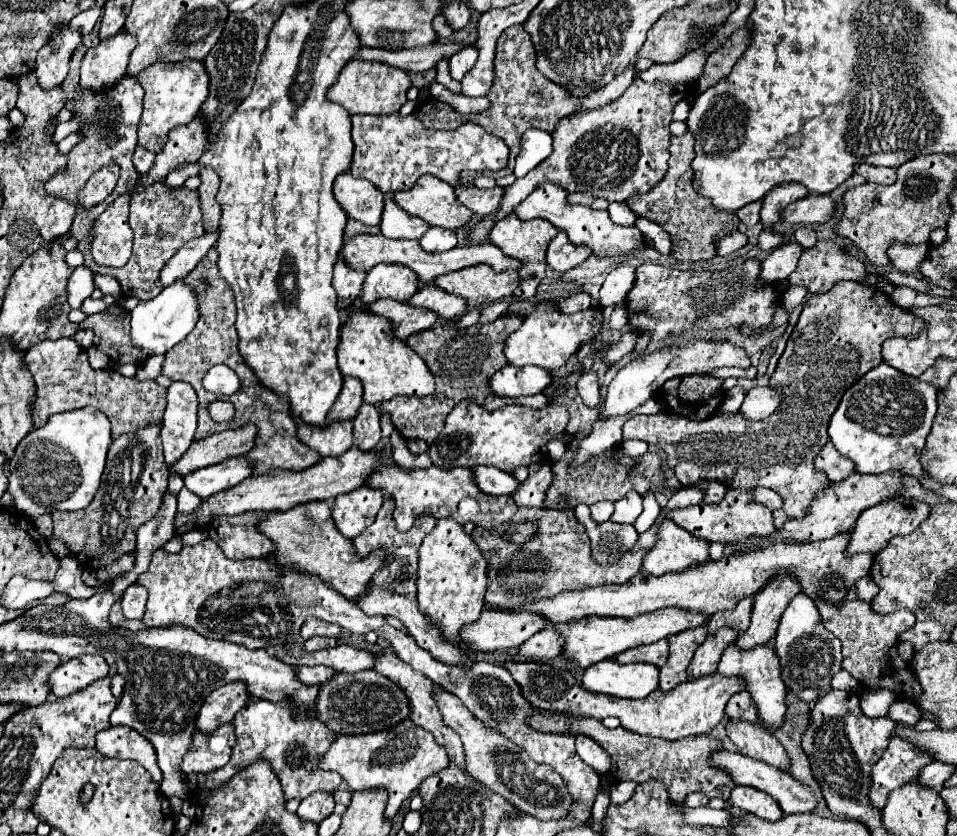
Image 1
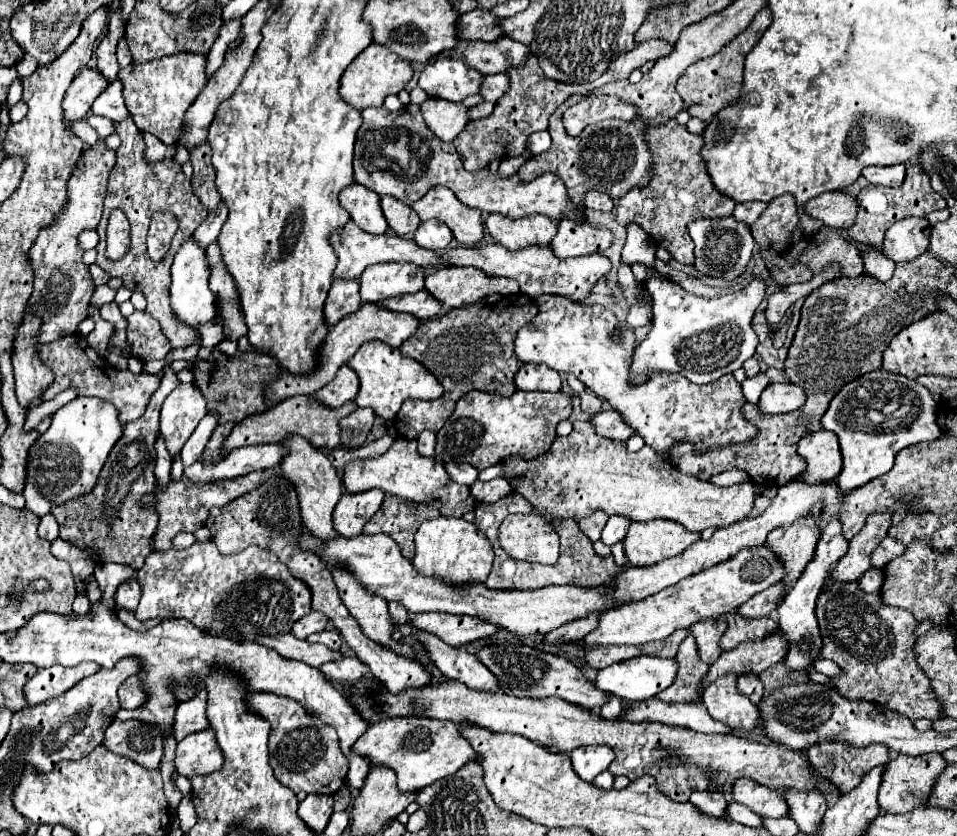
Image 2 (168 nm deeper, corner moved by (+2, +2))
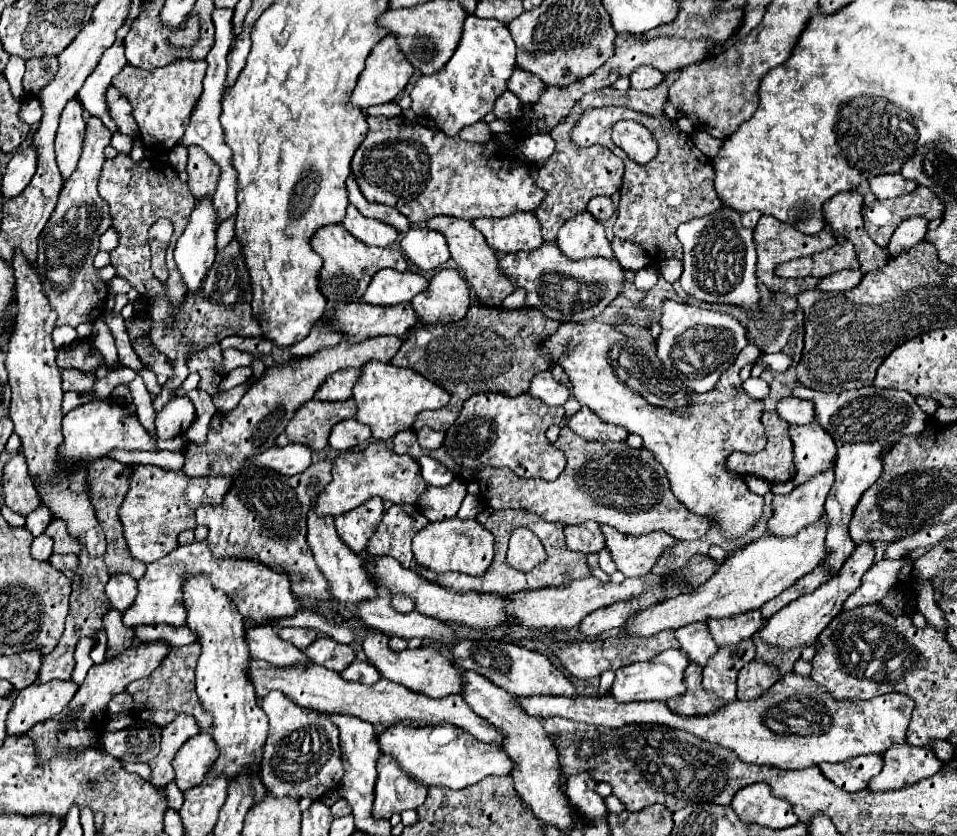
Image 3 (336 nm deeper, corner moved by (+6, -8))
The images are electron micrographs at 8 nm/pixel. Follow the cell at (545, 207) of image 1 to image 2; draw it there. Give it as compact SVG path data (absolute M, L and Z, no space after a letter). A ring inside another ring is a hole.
M386 107L362 109L364 123L358 131L354 153L356 183L368 187L378 195L392 195L406 205L422 199L422 195L426 195L430 187L444 185L452 189L452 193L464 205L480 209L482 213L500 213L510 219L542 213L554 221L560 221L564 217L584 221L584 213L578 213L576 207L570 203L566 187L562 179L558 179L558 175L544 173L530 183L522 183L522 179L518 179L518 173L510 177L500 177L498 173L492 173L488 167L480 171L466 171L454 143L438 139L424 123L418 107L416 107L416 151L410 151L410 137L414 129L408 129L400 123L402 113L404 111L392 113Z

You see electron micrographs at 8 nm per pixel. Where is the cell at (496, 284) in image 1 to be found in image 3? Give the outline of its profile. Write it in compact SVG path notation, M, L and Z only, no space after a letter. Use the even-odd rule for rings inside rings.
M444 267L444 269L440 269L430 279L428 289L422 291L422 293L418 293L412 299L412 307L418 313L420 321L424 321L424 323L450 323L450 321L460 321L466 315L468 307L470 307L470 287L468 287L468 283L462 279L462 275L456 269Z

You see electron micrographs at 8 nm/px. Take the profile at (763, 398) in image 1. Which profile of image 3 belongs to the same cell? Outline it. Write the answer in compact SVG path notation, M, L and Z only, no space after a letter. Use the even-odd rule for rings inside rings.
M786 397L786 399L778 401L776 413L790 425L806 425L806 423L814 421L812 401L804 401L804 399L796 399L796 397Z

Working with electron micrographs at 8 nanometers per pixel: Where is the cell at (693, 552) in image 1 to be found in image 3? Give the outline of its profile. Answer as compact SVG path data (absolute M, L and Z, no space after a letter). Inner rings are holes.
M602 525L600 529L618 571L622 571L626 577L642 577L650 573L652 567L678 545L678 539L666 531L652 531L648 535L634 537L614 531L608 525Z

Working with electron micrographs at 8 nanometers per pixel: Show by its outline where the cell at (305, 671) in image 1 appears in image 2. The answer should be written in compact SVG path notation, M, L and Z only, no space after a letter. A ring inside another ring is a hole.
M342 657L340 661L330 661L320 667L320 671L330 681L358 681L362 677L370 677L370 669L356 657Z

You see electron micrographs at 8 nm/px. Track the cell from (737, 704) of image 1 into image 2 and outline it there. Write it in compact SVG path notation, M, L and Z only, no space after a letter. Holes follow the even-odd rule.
M740 675L738 677L738 691L742 695L746 695L754 705L758 705L764 695L764 685L762 685L760 677L756 677L756 675Z

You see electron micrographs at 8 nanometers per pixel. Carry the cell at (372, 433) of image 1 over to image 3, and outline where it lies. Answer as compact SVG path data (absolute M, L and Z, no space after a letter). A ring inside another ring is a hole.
M346 419L346 421L334 425L328 443L336 451L348 451L348 449L360 445L362 441L366 441L368 437L370 437L370 427L362 425L356 419Z

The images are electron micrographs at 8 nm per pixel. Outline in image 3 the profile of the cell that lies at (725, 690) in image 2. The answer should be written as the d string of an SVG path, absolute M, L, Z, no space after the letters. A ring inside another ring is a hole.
M754 641L718 649L718 653L704 667L704 691L716 695L724 703L736 701L736 677L738 671L754 659Z

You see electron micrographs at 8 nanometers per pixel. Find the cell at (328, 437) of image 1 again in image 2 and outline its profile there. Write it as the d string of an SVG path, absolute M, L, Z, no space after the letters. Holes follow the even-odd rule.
M308 395L306 397L290 397L282 403L278 403L276 407L272 407L264 413L258 413L258 415L250 415L242 423L238 423L234 427L234 431L228 435L228 439L224 443L224 451L232 451L236 447L256 445L256 443L278 443L286 435L302 435L316 449L334 449L334 447L340 445L338 419L350 415L352 411L356 411L354 401L344 403L342 407L338 407L338 411L330 411L330 407L322 407L318 403L318 399L314 399L314 395L310 395L310 397Z

